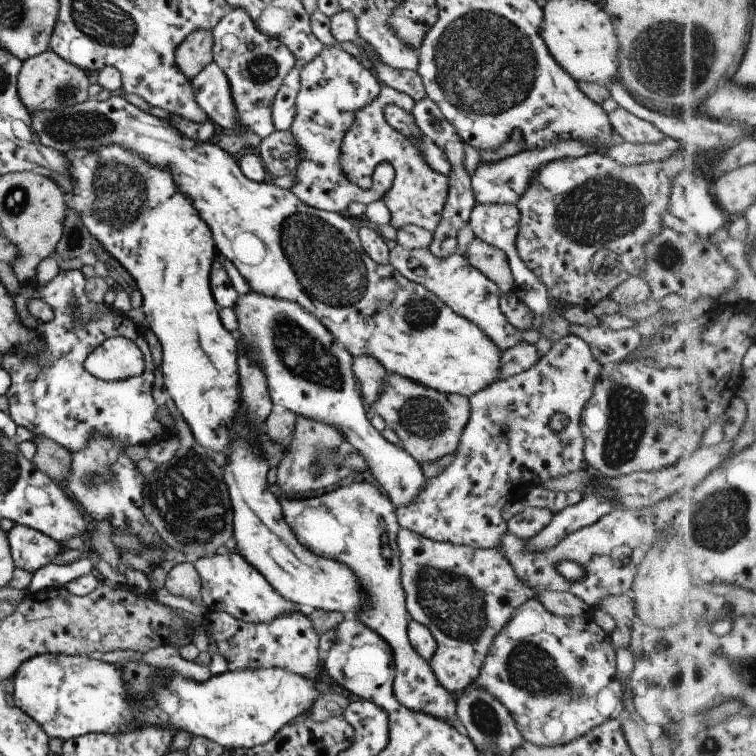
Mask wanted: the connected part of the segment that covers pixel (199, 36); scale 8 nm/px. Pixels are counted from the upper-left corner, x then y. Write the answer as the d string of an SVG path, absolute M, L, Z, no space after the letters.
M193 31L189 33L174 50L175 66L189 80L211 61L211 31Z

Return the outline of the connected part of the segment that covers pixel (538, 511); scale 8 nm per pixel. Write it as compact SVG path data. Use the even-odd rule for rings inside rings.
M524 507L506 522L506 530L509 530L513 536L526 540L535 536L538 530L543 530L551 518L553 512L547 508Z

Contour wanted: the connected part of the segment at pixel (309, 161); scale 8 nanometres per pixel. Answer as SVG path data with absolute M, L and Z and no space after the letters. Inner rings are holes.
M324 45L322 51L299 71L300 87L294 102L295 114L288 131L296 142L300 159L294 168L293 184L290 191L308 207L320 211L333 211L335 214L345 212L346 208L354 202L369 203L381 200L382 196L389 190L394 179L394 170L387 163L379 164L379 167L372 174L373 184L368 188L358 187L352 183L340 169L338 161L340 144L343 133L354 119L354 112L359 108L367 106L380 91L382 85L373 74L373 71L365 64L359 63L348 53L340 48Z

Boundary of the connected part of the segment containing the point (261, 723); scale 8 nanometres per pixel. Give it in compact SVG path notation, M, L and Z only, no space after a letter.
M51 655L35 656L23 662L13 680L13 704L19 708L50 738L67 741L89 733L115 734L127 732L129 728L139 725L154 724L156 727L169 727L173 732L184 730L192 738L200 736L215 742L223 749L248 749L255 745L266 743L273 735L296 716L307 714L314 705L317 692L314 681L298 674L290 673L284 668L241 669L225 671L223 674L211 676L206 682L196 683L172 672L165 677L155 679L156 688L145 697L131 696L127 690L127 682L119 672L119 666L107 664L89 658L88 655Z

